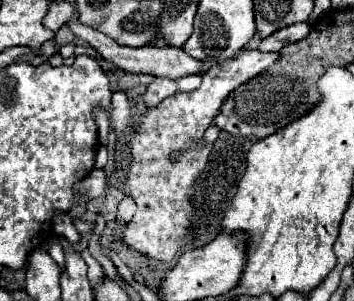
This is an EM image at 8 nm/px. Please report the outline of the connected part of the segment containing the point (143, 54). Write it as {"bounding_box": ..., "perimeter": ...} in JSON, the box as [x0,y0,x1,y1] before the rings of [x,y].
{"bounding_box":[69,17,205,79],"perimeter":[[[73,17],[69,21],[69,29],[85,39],[89,45],[93,45],[97,49],[97,53],[101,57],[105,57],[107,61],[115,63],[115,67],[123,69],[123,71],[129,71],[129,73],[149,73],[149,75],[159,75],[159,77],[169,77],[169,79],[179,79],[179,77],[185,77],[185,75],[195,75],[195,73],[203,73],[205,71],[205,65],[193,57],[189,57],[183,47],[167,47],[167,49],[155,49],[155,47],[141,47],[141,49],[133,49],[133,47],[123,47],[123,45],[117,45],[115,41],[111,41],[107,35],[103,35],[101,31],[93,31],[91,27],[83,27],[77,23],[77,19]]]}

